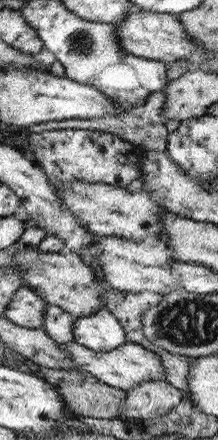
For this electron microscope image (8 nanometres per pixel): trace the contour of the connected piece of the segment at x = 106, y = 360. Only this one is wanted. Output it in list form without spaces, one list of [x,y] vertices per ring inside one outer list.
[[[75,341],[63,345],[69,353],[69,359],[73,359],[77,372],[89,373],[109,387],[127,392],[143,381],[165,379],[165,365],[161,363],[161,357],[157,351],[149,351],[143,345],[126,341],[121,347],[109,352],[97,352]]]

